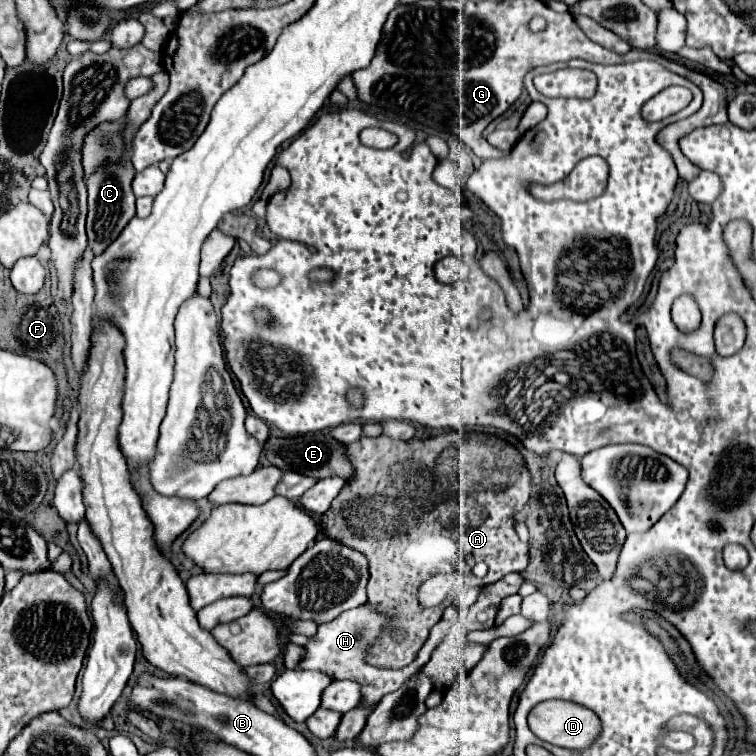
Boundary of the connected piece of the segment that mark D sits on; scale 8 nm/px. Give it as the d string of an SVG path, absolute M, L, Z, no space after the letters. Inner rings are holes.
M547 700L547 702L537 704L529 712L529 728L543 742L551 742L563 748L585 748L599 734L599 718L581 704L563 702L563 700Z

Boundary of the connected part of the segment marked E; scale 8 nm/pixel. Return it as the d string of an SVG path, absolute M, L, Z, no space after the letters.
M309 432L301 436L285 436L285 438L275 438L269 436L267 442L263 444L263 452L271 464L275 464L279 470L291 470L299 472L303 476L311 478L327 478L327 476L339 476L343 480L351 478L351 464L345 454L345 446L339 444L335 438L331 438L327 432Z

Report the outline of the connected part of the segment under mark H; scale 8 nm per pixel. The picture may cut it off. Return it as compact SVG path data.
M363 604L355 610L347 610L343 612L339 618L335 618L333 622L327 622L323 626L317 628L317 634L305 644L305 654L299 662L297 668L303 670L317 670L323 672L331 678L347 678L347 680L355 680L361 686L361 704L363 706L375 706L385 694L395 692L397 688L401 688L407 680L411 680L415 676L415 672L419 672L425 662L429 660L431 652L433 652L433 644L425 644L423 650L417 654L417 658L401 668L401 670L387 670L387 668L375 668L371 664L365 662L367 656L367 644L371 644L375 640L375 634L381 634L381 628L385 626L389 618L383 614L377 614L371 606Z

